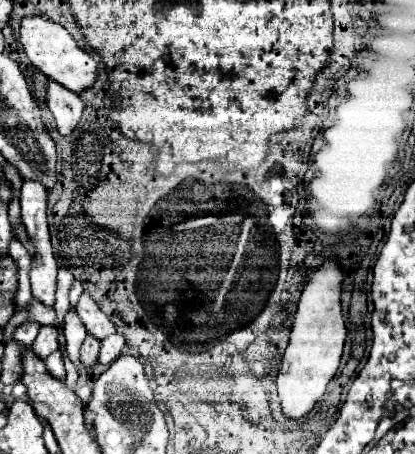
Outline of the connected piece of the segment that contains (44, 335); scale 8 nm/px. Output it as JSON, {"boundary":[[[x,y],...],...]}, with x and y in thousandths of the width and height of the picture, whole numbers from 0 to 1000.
{"boundary":[[[118,716],[113,720],[99,720],[99,729],[94,729],[94,738],[89,738],[84,756],[80,756],[80,773],[99,791],[108,791],[128,773],[137,773],[137,764],[142,764],[142,756],[137,756],[137,725],[133,720],[118,720]]]}

